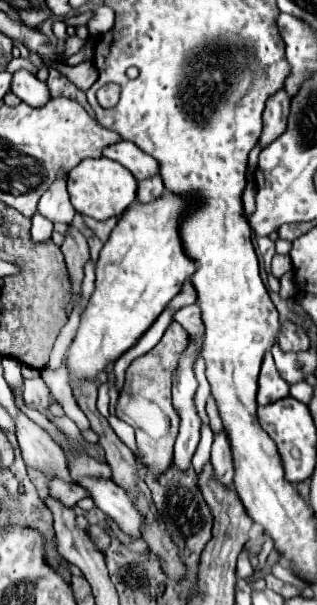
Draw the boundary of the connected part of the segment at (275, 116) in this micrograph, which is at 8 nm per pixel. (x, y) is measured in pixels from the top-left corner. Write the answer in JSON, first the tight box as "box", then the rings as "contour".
{"box":[260,89,290,147],"contour":[[[278,89],[272,97],[268,97],[264,113],[262,113],[262,135],[260,135],[260,145],[266,147],[270,141],[274,141],[274,137],[282,135],[282,129],[286,129],[286,113],[288,113],[288,103],[290,97],[286,93],[286,89]]]}

